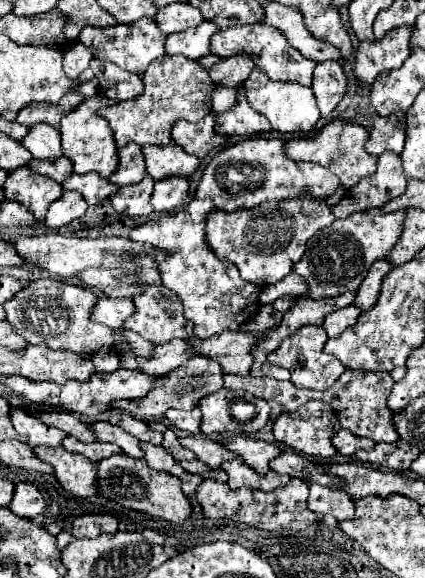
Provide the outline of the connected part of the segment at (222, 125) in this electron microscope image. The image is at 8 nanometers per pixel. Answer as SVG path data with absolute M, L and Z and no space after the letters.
M238 86L238 104L230 112L222 112L222 116L214 114L216 118L216 132L224 136L240 136L250 138L260 132L270 130L270 122L260 112L254 112L246 100L246 92L242 92L242 86Z

